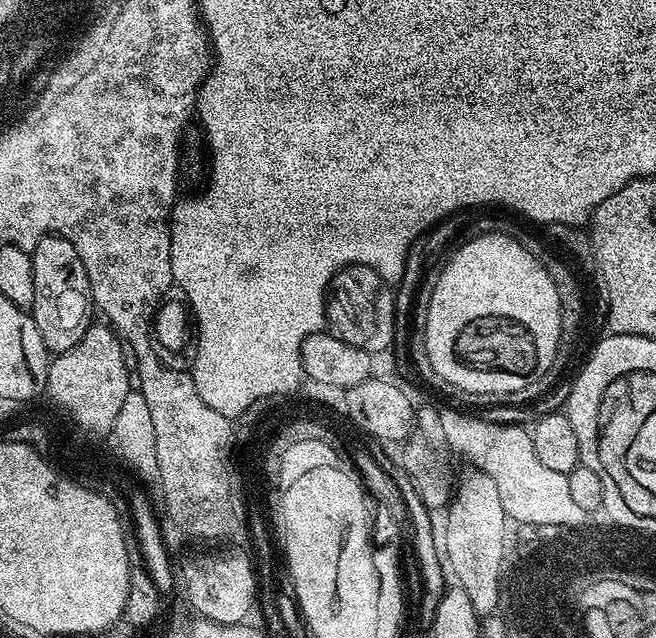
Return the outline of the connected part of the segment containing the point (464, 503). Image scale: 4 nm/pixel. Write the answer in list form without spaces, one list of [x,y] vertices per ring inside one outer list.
[[[476,472],[466,474],[460,498],[453,509],[446,512],[446,540],[442,542],[445,559],[449,569],[458,578],[457,583],[470,595],[474,612],[482,620],[488,620],[499,611],[496,574],[500,558],[500,528],[502,516],[498,506],[498,496],[494,484]]]

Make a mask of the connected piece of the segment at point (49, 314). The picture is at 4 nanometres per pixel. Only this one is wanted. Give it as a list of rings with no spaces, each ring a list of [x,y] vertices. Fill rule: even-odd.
[[[41,236],[31,249],[34,266],[34,302],[30,309],[33,322],[42,334],[42,342],[49,353],[59,354],[78,346],[86,330],[94,323],[92,283],[78,258],[78,250],[61,236]]]

